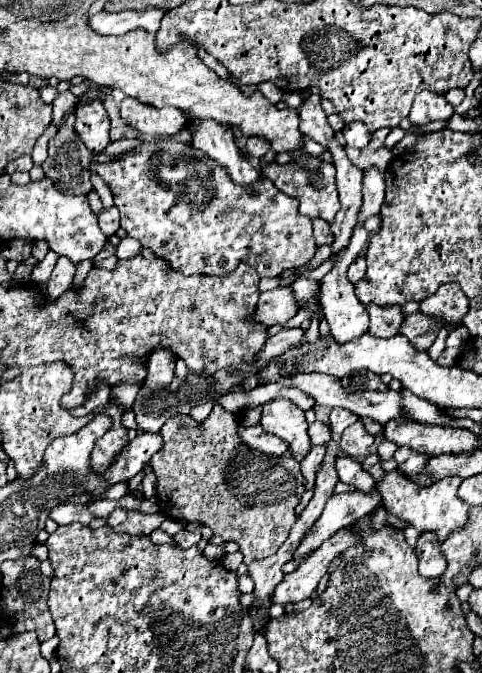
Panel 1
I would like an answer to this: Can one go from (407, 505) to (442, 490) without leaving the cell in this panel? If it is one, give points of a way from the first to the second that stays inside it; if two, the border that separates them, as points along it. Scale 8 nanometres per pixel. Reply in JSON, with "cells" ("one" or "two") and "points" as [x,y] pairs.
{"cells":"one","points":[[427,499]]}

